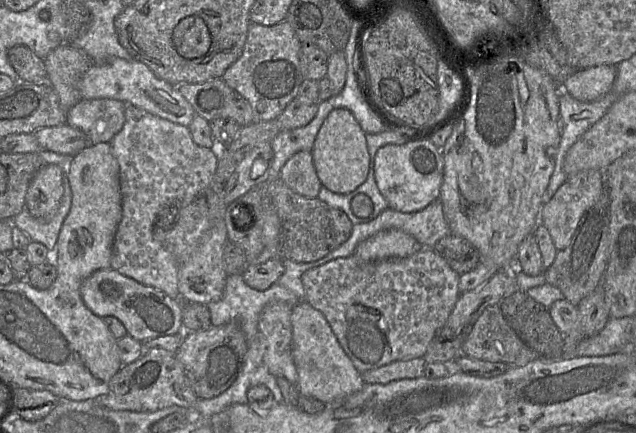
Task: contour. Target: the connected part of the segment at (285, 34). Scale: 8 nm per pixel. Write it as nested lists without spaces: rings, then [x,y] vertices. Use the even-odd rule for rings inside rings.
[[[286,21],[272,26],[250,23],[243,52],[222,79],[251,105],[259,121],[276,120],[298,96],[304,81],[299,60],[301,47],[294,29]]]

